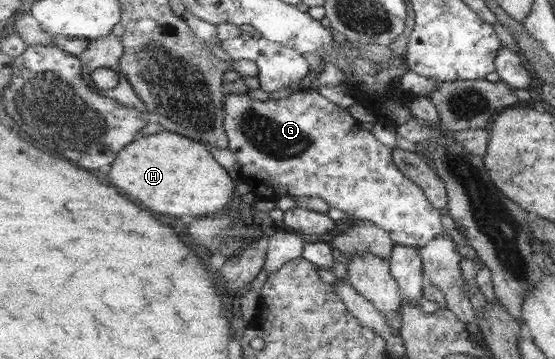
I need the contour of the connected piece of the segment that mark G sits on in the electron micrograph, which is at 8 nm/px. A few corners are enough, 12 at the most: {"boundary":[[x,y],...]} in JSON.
{"boundary":[[308,88],[226,94],[251,192],[321,198],[416,248],[443,214],[393,148]]}

